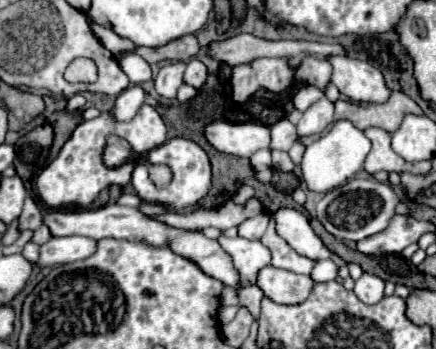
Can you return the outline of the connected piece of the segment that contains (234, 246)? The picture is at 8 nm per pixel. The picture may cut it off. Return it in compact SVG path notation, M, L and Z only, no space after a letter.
M220 236L218 242L224 248L224 252L232 258L232 264L240 278L240 286L256 284L258 272L270 264L270 250L262 244L256 244L256 240L246 240L240 236Z

